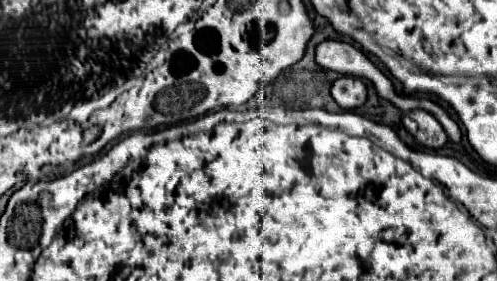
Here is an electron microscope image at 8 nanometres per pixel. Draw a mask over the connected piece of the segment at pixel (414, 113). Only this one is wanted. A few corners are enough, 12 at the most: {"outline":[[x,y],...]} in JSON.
{"outline":[[427,110],[403,114],[419,144],[439,150],[449,138]]}

